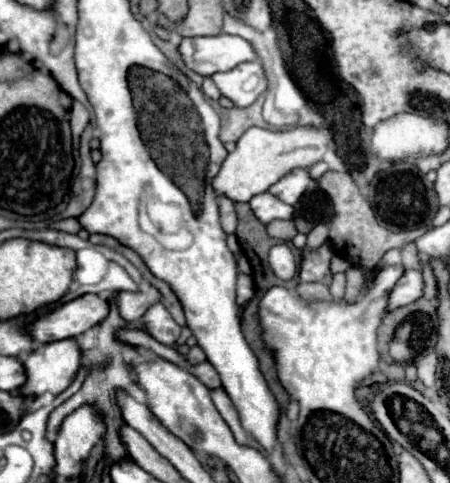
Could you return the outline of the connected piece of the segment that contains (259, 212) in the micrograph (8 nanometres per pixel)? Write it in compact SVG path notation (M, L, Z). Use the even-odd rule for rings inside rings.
M262 192L258 196L254 196L250 200L250 206L254 210L254 214L258 216L258 220L262 220L264 224L270 224L272 220L290 220L294 216L294 206L282 202L278 196L270 194L270 192Z

